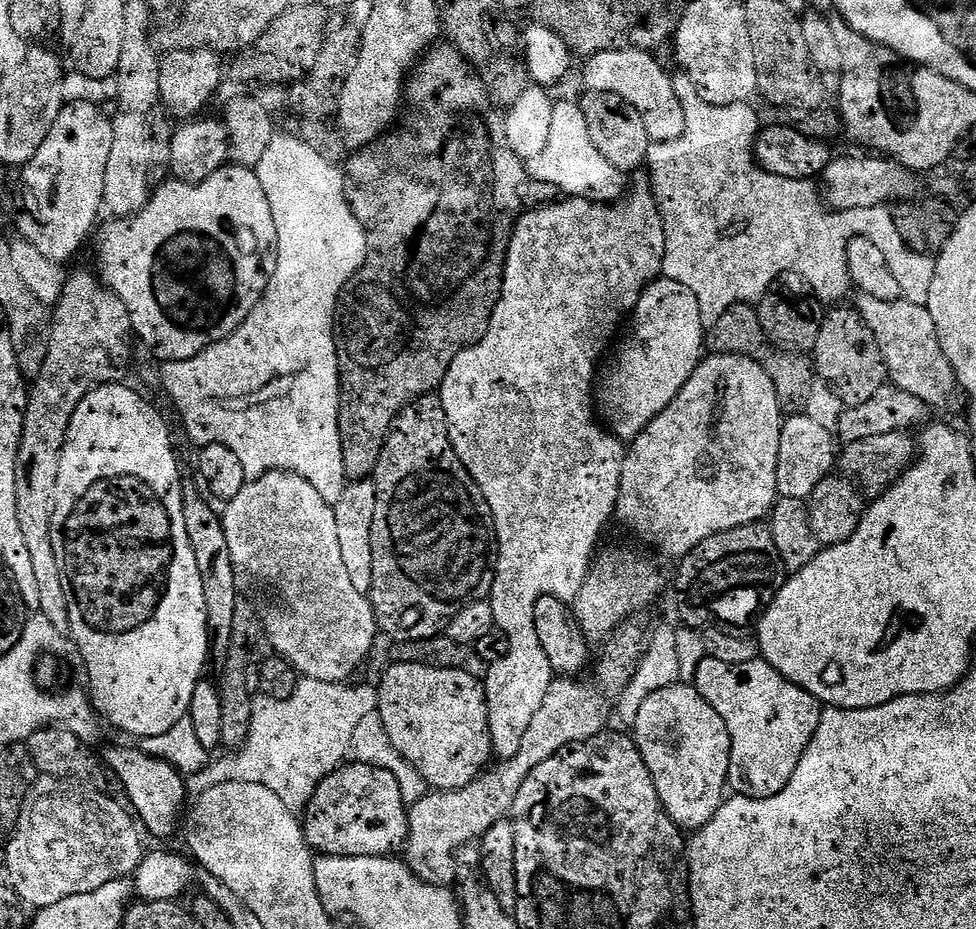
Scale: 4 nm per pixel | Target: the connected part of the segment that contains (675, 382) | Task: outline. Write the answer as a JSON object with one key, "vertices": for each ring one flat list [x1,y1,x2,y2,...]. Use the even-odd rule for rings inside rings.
{"vertices":[[660,278,657,281,657,284,649,283,640,295,634,295,632,304,626,306,630,312,626,320,626,326,629,326,628,336,621,342,606,374,601,375,596,388,596,406,599,413,601,410,614,427,626,428,630,432,642,428,676,397,677,390,703,359,706,350,703,338,696,332,701,315,697,298,672,280],[685,357,686,366,680,363]]}

